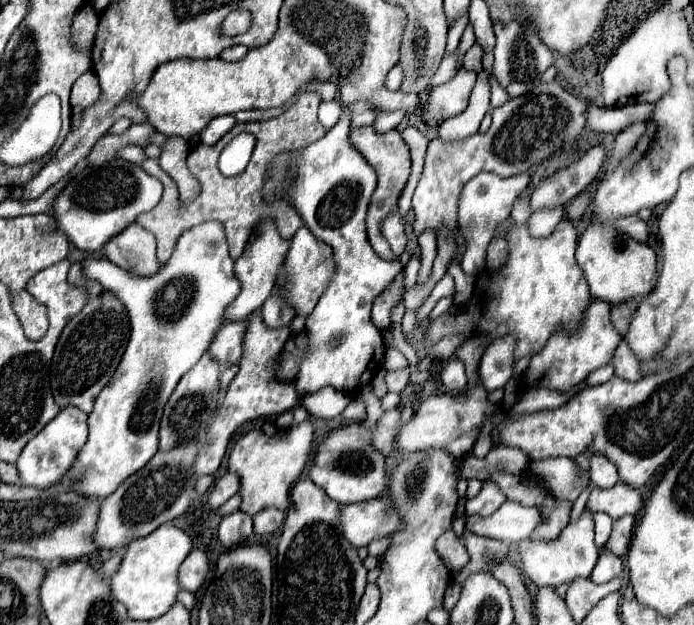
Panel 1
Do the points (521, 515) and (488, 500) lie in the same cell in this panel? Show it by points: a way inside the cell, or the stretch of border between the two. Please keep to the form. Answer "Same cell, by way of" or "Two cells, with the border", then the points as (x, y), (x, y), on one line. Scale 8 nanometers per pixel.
Two cells, with the border (466, 515), (469, 517), (475, 515), (490, 517), (500, 508), (505, 499)

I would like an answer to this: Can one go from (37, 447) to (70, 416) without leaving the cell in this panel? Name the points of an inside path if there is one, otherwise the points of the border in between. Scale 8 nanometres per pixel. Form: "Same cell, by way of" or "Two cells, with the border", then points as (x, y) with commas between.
Same cell, by way of (54, 436)

